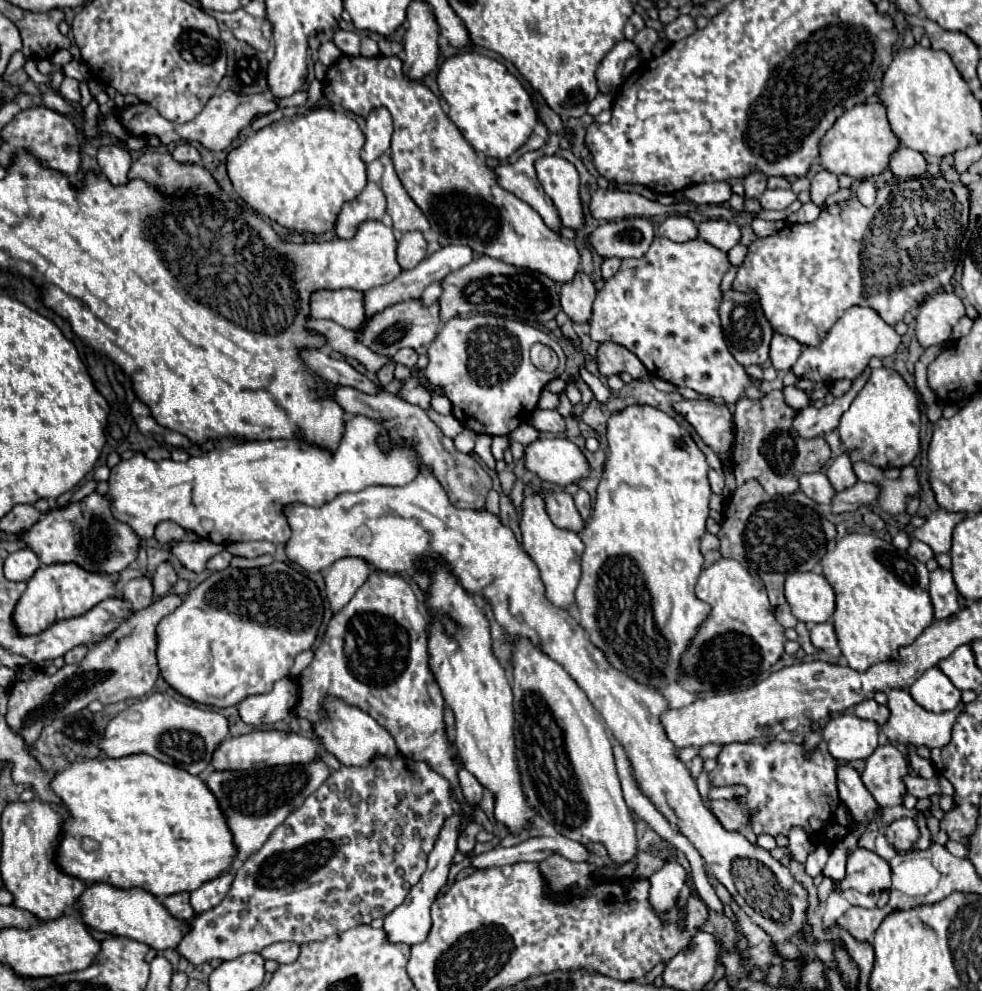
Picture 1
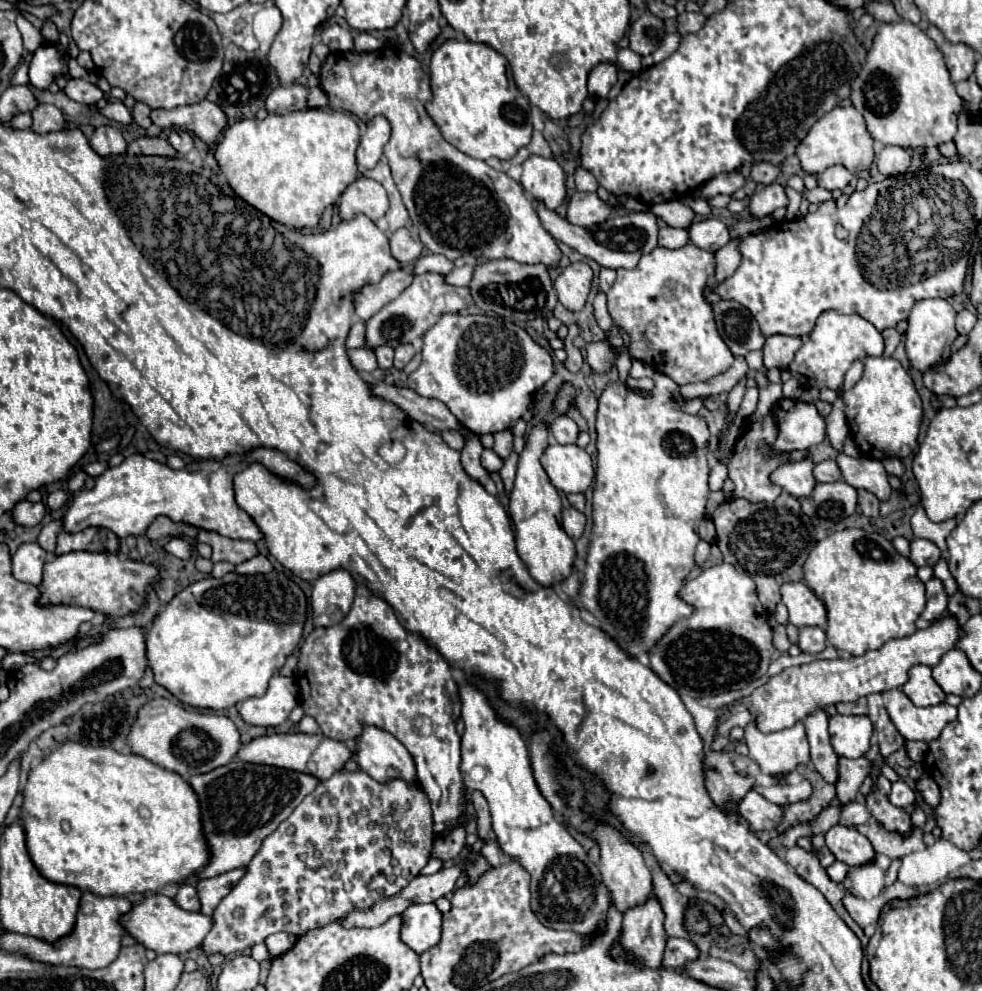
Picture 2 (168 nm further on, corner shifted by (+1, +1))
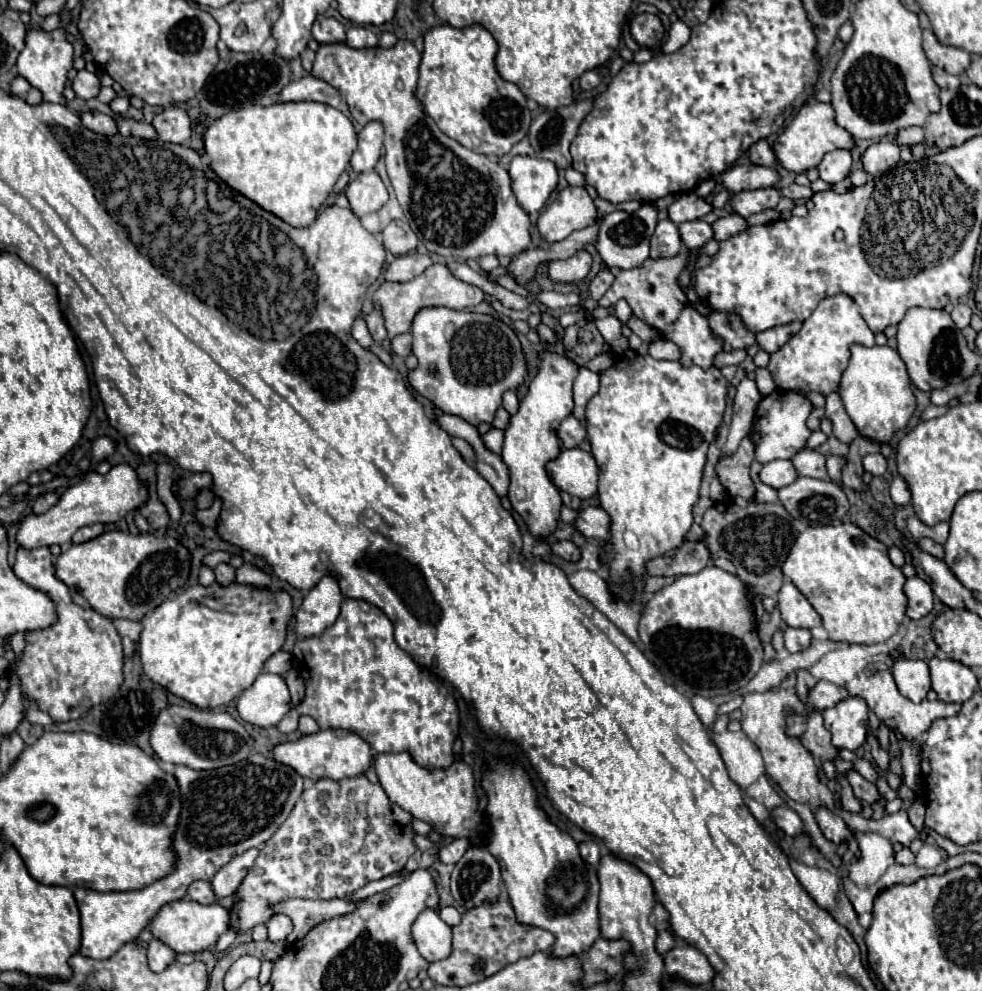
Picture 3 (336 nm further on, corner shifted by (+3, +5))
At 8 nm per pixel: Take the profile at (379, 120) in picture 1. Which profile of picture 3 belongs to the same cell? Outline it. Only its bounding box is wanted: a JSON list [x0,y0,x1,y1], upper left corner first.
[350,121,384,173]

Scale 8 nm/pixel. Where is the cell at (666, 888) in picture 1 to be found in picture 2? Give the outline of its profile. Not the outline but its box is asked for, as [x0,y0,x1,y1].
[620,891,668,969]

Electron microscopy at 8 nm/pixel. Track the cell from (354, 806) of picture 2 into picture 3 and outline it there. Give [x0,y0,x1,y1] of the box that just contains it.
[234,775,416,931]

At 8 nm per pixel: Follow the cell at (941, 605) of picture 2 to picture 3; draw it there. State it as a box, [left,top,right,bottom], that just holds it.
[904,577,934,619]

